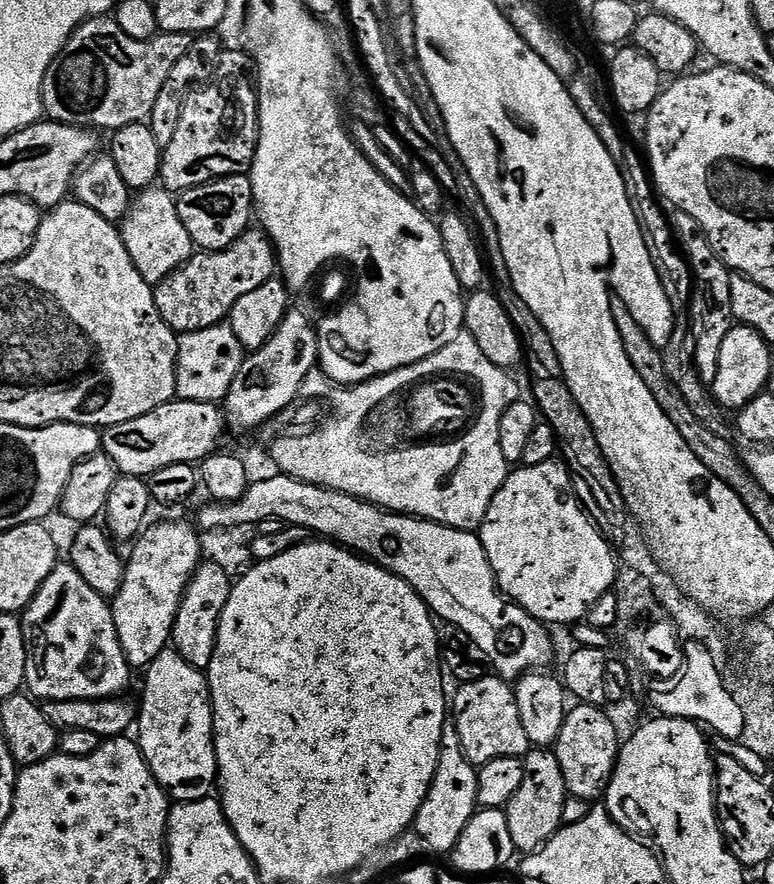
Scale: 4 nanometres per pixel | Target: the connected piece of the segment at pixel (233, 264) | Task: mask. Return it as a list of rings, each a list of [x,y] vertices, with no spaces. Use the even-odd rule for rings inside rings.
[[[249,227],[226,250],[221,252],[197,251],[178,270],[162,283],[155,285],[158,314],[173,332],[197,332],[227,321],[234,310],[234,302],[262,286],[262,282],[277,275],[276,247],[272,239],[259,227]]]

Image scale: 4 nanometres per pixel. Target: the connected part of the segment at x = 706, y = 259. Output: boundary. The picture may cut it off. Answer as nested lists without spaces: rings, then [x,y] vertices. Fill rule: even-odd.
[[[679,210],[670,216],[672,231],[682,245],[686,263],[692,269],[692,299],[690,301],[690,359],[696,366],[700,381],[711,386],[718,378],[718,354],[726,334],[734,327],[730,310],[730,278],[733,273],[728,265],[720,261],[720,256],[708,244],[708,237],[700,231],[700,223],[690,214]]]

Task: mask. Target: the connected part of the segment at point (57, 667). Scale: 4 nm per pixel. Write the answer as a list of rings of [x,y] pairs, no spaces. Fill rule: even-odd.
[[[57,563],[55,570],[50,574],[50,578],[46,578],[46,582],[42,582],[38,594],[34,594],[34,598],[28,604],[28,607],[24,609],[22,613],[22,623],[24,626],[24,637],[26,638],[26,678],[24,679],[24,682],[27,691],[31,693],[37,701],[98,700],[107,697],[109,694],[127,693],[124,691],[127,690],[128,679],[134,675],[134,672],[130,667],[128,660],[124,657],[124,651],[120,645],[118,630],[114,626],[114,618],[112,617],[112,605],[105,597],[99,596],[94,590],[90,590],[90,586],[86,586],[86,578],[82,578],[78,574],[78,570],[74,570],[72,563]]]

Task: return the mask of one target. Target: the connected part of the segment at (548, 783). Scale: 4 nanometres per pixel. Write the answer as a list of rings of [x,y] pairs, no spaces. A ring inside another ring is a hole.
[[[533,747],[523,757],[524,781],[518,786],[518,794],[510,798],[508,807],[508,825],[510,838],[517,853],[537,852],[548,839],[562,827],[562,806],[566,806],[569,795],[566,782],[562,778],[562,766],[558,766],[555,751]]]

